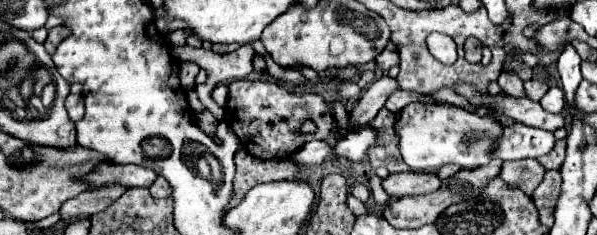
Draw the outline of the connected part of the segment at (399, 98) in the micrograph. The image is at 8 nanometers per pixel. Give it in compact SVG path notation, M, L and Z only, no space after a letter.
M393 92L387 102L385 102L385 108L393 114L401 112L407 104L411 102L421 102L421 104L437 104L437 100L433 96L423 96L423 94L415 94L415 92Z

